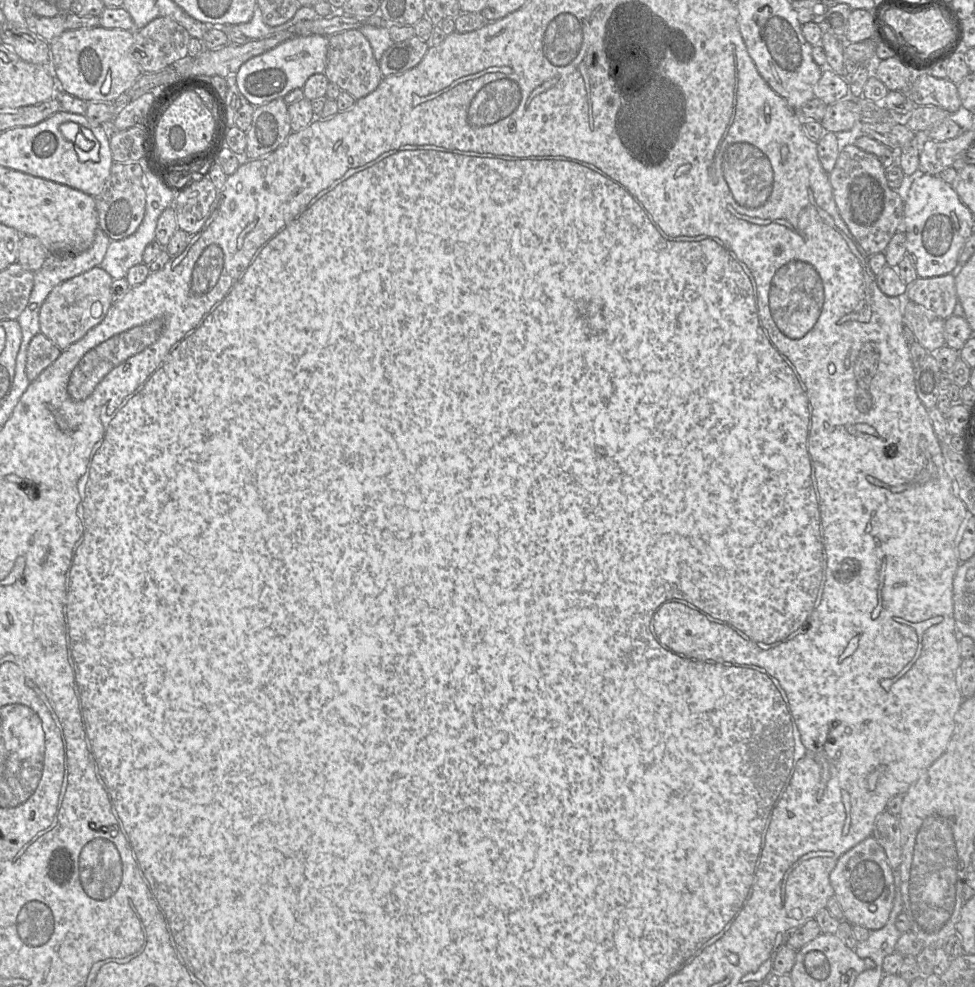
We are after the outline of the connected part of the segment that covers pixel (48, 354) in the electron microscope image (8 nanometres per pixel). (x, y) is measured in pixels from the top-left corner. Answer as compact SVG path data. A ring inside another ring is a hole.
M43 333L35 335L27 348L26 374L30 382L51 365L61 352Z

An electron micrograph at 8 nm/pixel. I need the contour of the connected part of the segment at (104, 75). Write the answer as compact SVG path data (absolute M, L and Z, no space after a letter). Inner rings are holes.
M100 26L66 30L48 43L61 89L86 102L113 103L142 74L132 54L134 32L131 30Z

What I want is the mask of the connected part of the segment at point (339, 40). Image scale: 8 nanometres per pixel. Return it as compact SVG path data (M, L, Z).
M358 29L329 36L324 74L330 83L338 85L342 91L348 92L356 100L374 91L383 79L370 43Z

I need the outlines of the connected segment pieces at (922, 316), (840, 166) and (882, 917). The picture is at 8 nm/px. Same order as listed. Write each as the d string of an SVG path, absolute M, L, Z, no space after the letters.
M903 299L903 317L904 323L913 330L917 341L929 353L935 353L946 345L945 319L932 310Z
M842 142L829 180L838 212L859 247L867 256L884 252L894 234L902 230L904 201L888 186L881 161L855 144Z
M874 837L865 838L838 859L830 874L830 882L843 910L843 921L869 930L878 930L886 925L895 898L894 870Z

